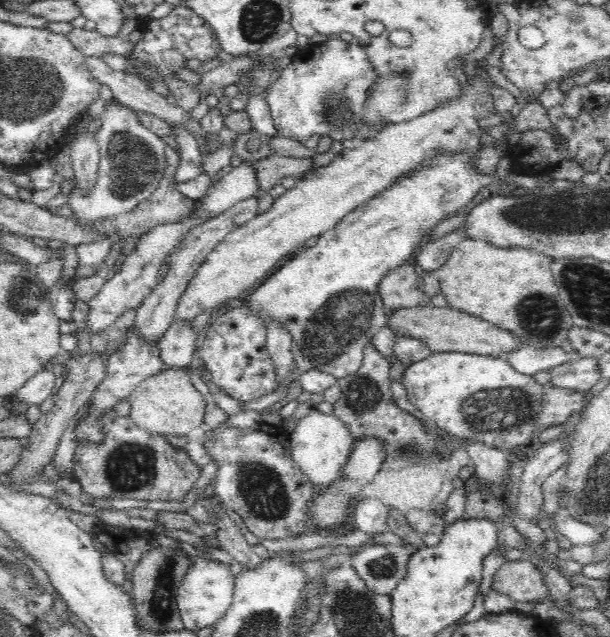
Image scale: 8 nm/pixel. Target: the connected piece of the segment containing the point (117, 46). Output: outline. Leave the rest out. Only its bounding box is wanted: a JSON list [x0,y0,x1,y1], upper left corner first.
[67,28,133,59]

